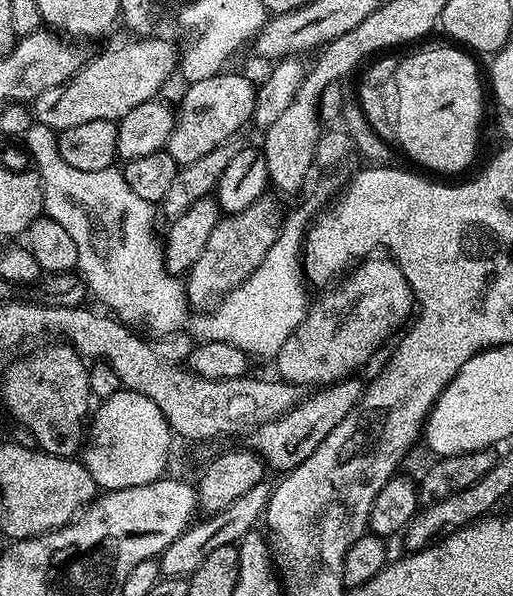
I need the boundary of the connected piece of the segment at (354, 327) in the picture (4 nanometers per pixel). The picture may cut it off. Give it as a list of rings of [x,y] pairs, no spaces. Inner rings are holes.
[[[373,257],[358,261],[336,285],[318,293],[321,295],[317,303],[306,309],[304,320],[287,336],[275,359],[281,373],[278,375],[284,381],[302,388],[336,384],[357,372],[393,333],[396,335],[410,321],[415,299],[407,276],[392,258]]]

